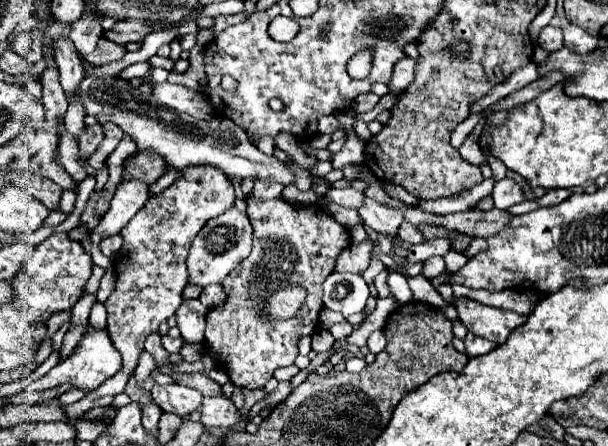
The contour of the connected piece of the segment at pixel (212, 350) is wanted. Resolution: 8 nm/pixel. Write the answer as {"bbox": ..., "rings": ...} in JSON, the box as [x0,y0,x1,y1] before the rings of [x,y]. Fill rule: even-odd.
{"bbox":[205,193,349,389],"rings":[[[249,193],[245,197],[247,203],[247,217],[253,225],[253,249],[251,255],[235,269],[233,277],[227,277],[221,285],[227,293],[223,305],[209,309],[207,313],[207,329],[205,329],[205,355],[213,359],[215,365],[227,369],[229,379],[243,389],[261,389],[271,377],[277,367],[293,365],[297,357],[297,343],[303,335],[313,335],[319,327],[319,311],[321,311],[321,295],[323,295],[323,281],[331,275],[335,261],[343,249],[349,247],[349,231],[339,225],[321,205],[291,205],[285,199],[269,199],[269,201],[255,201]],[[279,283],[299,283],[307,291],[307,299],[299,309],[295,319],[287,319],[285,323],[271,323],[271,319],[259,319],[259,303],[279,287]]]}

